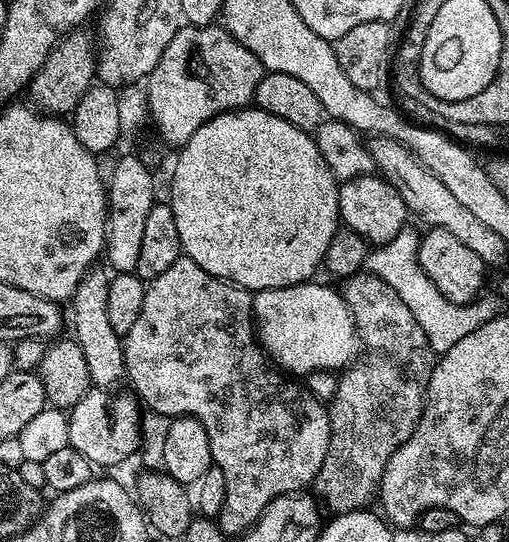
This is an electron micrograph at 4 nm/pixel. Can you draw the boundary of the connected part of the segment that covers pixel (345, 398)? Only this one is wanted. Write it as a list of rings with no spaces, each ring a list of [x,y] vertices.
[[[360,272],[342,283],[341,293],[351,315],[355,317],[357,342],[362,349],[358,351],[351,365],[339,374],[337,396],[333,396],[329,403],[329,452],[325,452],[325,464],[321,464],[321,472],[313,483],[314,493],[326,509],[327,506],[331,509],[332,515],[361,510],[370,507],[370,502],[376,501],[383,473],[393,452],[397,452],[397,448],[405,444],[405,440],[409,440],[409,436],[415,431],[415,425],[423,415],[429,380],[433,376],[437,361],[434,348],[429,344],[425,332],[421,332],[421,324],[413,320],[413,312],[405,308],[405,300],[401,300],[401,296],[397,296],[397,292],[389,288],[385,280],[370,272]]]

